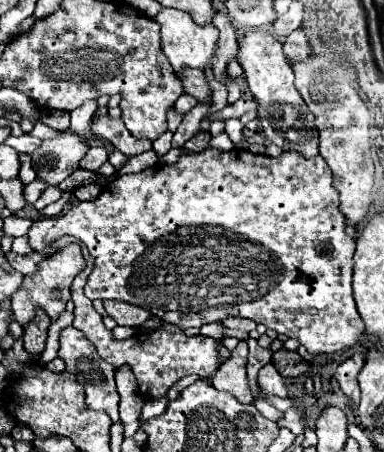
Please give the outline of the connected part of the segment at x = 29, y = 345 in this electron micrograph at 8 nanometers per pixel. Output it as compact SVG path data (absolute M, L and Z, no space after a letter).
M37 312L35 320L31 320L31 324L27 324L27 328L23 328L23 342L25 342L25 350L29 354L37 356L45 350L47 328L49 328L49 320L47 320L45 312Z

